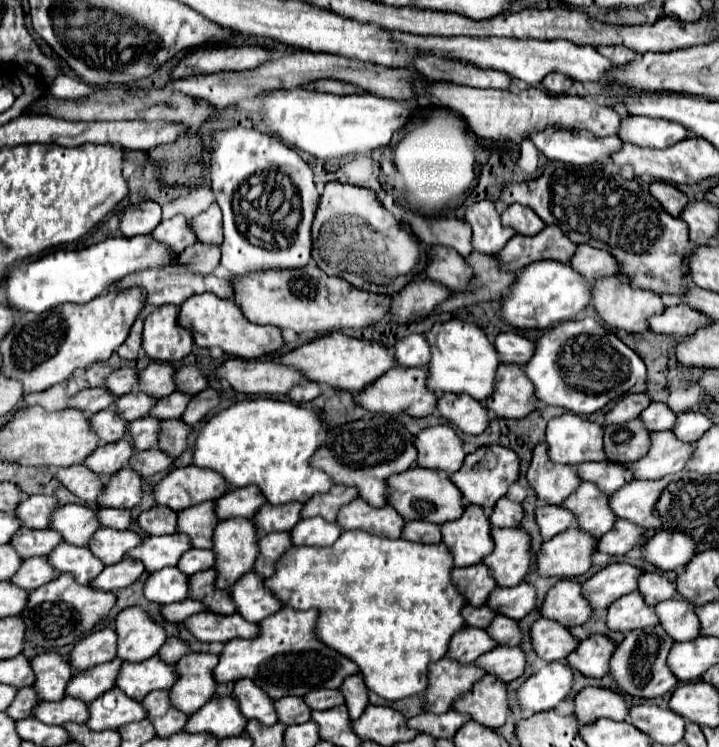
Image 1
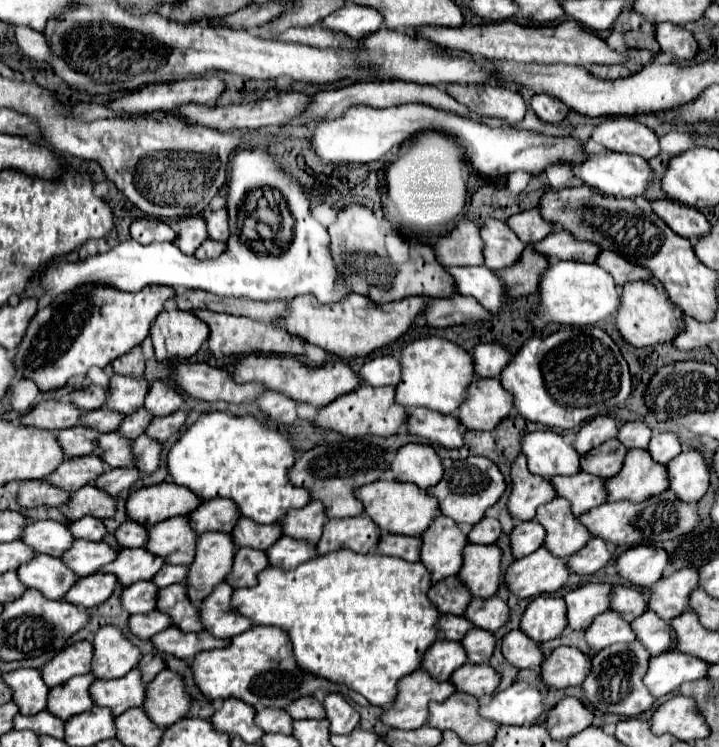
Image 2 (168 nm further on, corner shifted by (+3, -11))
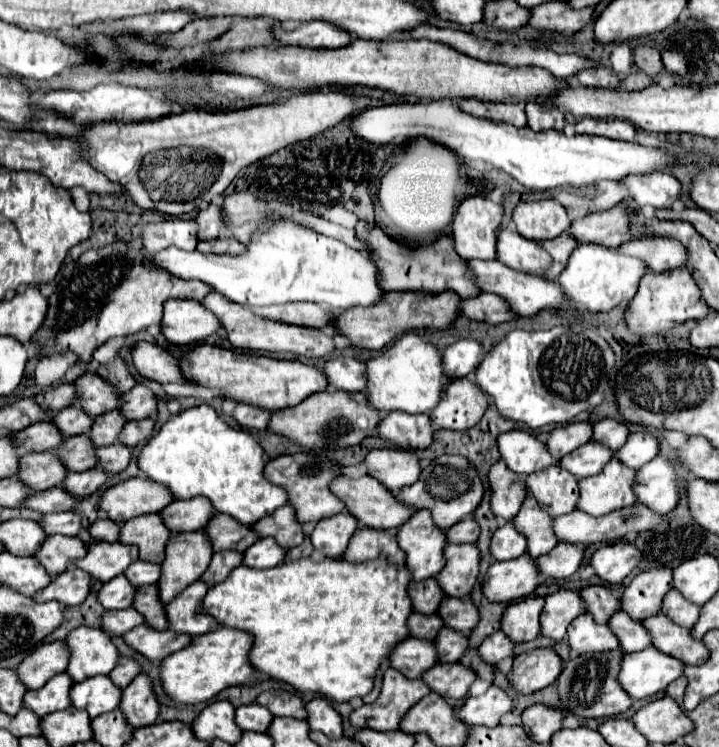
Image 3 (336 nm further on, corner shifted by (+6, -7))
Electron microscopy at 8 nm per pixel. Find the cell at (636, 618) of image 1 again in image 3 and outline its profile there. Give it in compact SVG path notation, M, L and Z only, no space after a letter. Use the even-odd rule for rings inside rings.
M583 613L571 623L567 631L567 641L577 653L597 653L619 647L619 641L609 625L597 623L591 613Z

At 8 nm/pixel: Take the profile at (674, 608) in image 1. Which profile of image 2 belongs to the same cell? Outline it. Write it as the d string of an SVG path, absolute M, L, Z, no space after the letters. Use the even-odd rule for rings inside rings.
M646 611L644 615L640 615L640 619L634 619L632 631L636 631L636 639L644 643L650 655L660 655L676 647L672 627L664 623L664 619L660 619L654 611Z

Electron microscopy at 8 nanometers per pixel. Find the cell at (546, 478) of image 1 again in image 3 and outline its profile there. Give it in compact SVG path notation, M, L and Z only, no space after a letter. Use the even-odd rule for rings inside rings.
M499 459L489 471L491 483L491 509L497 517L513 521L523 501L531 495L525 485L525 477L513 473L503 459Z

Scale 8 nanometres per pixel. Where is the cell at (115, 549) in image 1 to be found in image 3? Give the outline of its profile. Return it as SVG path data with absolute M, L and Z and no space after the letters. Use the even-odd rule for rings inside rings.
M53 535L43 543L41 551L35 557L41 561L41 565L51 575L59 575L59 573L67 571L69 563L83 559L87 555L87 551L89 551L89 547L79 537Z

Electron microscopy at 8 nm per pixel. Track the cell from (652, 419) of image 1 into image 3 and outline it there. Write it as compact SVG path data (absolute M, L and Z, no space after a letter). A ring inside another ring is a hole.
M601 419L593 423L593 441L609 445L613 451L619 451L627 443L629 435L631 431L623 421Z

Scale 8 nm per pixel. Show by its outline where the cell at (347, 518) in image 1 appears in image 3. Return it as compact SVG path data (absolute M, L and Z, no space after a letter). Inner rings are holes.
M343 511L329 519L321 519L311 533L311 543L325 557L341 559L357 529L359 521L349 511Z

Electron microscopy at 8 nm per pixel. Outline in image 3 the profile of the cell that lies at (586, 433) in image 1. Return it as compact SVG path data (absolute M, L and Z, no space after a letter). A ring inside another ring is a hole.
M515 429L515 431L503 433L497 439L497 445L503 461L509 465L511 471L519 475L531 475L551 465L559 465L559 459L555 459L549 453L547 443L539 441L535 435L527 431Z

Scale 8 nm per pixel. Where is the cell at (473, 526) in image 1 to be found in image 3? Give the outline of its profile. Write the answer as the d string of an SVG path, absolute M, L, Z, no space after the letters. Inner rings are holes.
M419 509L409 523L397 531L397 541L407 553L407 565L413 571L413 579L437 577L445 567L445 545L447 535L439 529L427 509Z

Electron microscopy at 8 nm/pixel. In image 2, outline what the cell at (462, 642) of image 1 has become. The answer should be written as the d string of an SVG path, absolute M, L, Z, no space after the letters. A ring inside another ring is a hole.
M436 639L432 643L432 649L424 653L424 659L420 663L420 669L428 671L428 675L434 675L434 679L448 681L450 675L466 663L464 649L458 641L448 641L448 639Z

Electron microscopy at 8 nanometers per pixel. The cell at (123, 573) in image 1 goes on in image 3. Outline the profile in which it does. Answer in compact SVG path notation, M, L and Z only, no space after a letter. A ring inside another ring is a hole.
M73 565L69 567L69 571L53 577L53 583L45 587L45 591L37 591L33 599L39 603L59 601L63 607L79 605L87 599L91 591L91 581L93 581L91 575L85 575L85 571Z

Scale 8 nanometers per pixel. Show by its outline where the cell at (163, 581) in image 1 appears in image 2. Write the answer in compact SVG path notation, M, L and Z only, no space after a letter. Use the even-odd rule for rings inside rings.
M150 581L132 583L130 587L124 587L120 593L120 605L130 615L134 613L150 613L156 609L156 593L158 587Z

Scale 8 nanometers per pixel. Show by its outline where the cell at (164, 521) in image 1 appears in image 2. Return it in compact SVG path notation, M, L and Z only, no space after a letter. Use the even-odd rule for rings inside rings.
M124 521L116 529L114 537L116 537L120 547L144 547L144 543L148 539L148 533L146 533L146 527L136 525L134 521Z

